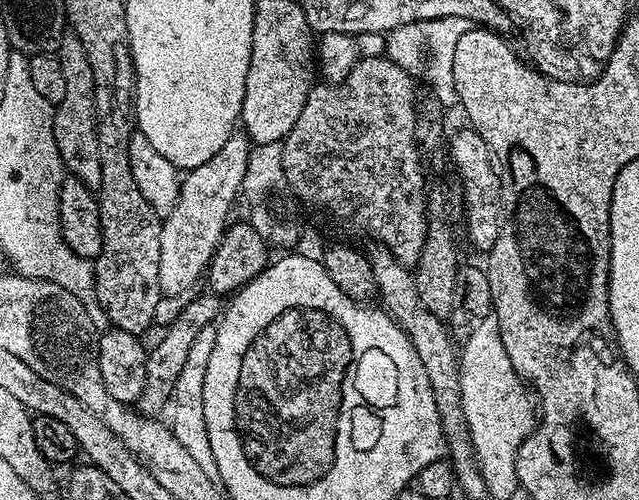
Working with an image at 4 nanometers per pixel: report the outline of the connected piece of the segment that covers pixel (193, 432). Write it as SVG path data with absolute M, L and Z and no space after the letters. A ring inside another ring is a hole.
M210 324L203 328L203 332L199 332L199 336L195 336L191 348L187 351L187 362L179 372L179 380L175 380L175 388L167 407L167 425L175 440L183 444L183 449L195 459L195 464L199 464L203 473L212 479L217 478L217 465L215 456L211 456L211 440L207 440L207 424L203 420L203 376L207 376L207 360L215 349L216 335L216 325Z

